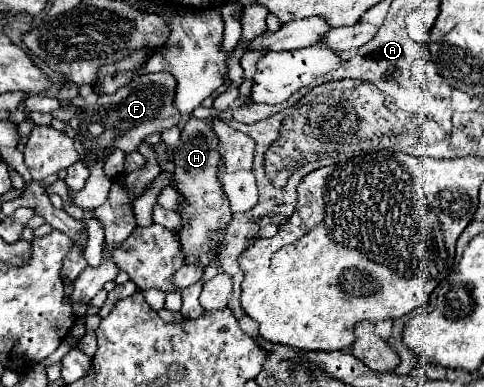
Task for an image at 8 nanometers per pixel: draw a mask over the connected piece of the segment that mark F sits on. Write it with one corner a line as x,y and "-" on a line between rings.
166,72
156,74
140,74
130,84
122,86
110,96
98,96
96,104
82,110
70,120
70,128
74,130
74,146
84,156
82,160
90,164
90,178
80,192
70,192
74,204
84,210
94,210
98,204
104,204
112,180
104,176
102,166
108,154
114,148
124,152
136,150
144,138
152,132
162,132
180,122
180,112
174,108
174,78

